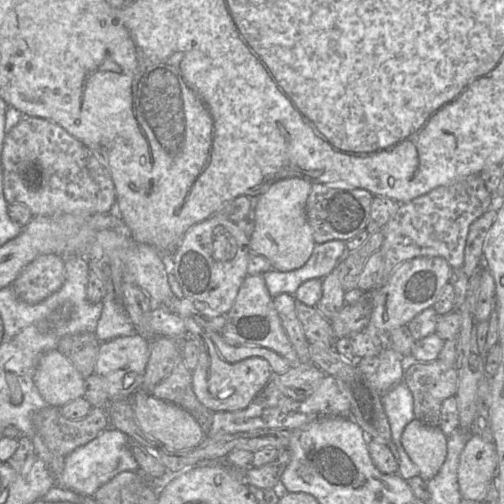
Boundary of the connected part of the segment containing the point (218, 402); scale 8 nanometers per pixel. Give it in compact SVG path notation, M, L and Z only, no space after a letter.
M188 334L188 337L189 337L189 338L192 338L192 339L195 339L195 340L198 342L198 344L199 344L199 359L198 359L198 364L197 364L197 366L192 370L192 388L193 388L193 391L194 391L195 395L196 395L196 397L198 398L198 400L199 400L206 408L208 408L208 409L209 409L210 411L212 411L212 412L232 412L232 411L237 411L237 410L240 410L240 409L243 409L243 408L247 407L247 406L252 402L252 400L263 390L263 388L267 385L267 383L274 377L274 374L273 374L273 372L272 372L272 369L271 369L271 367L270 367L269 362L268 362L267 360L263 359L263 358L260 358L260 357L249 357L249 358L247 358L247 359L244 359L244 360L241 360L241 361L238 361L238 362L235 362L235 363L229 363L229 362L225 361L224 359L222 359L222 358L220 357L216 345L213 343L213 341L211 340L211 338L210 338L209 336L208 336L208 338L205 339L205 340L204 340L204 339L201 339L201 338L194 338L194 337L192 337L192 336L189 335L189 334Z

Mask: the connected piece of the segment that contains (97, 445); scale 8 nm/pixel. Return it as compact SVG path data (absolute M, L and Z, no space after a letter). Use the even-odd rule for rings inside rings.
M112 427L107 428L95 439L65 456L63 469L57 476L58 483L83 496L93 497L102 485L117 474L139 469L139 465L131 452L130 444L131 440L126 434Z

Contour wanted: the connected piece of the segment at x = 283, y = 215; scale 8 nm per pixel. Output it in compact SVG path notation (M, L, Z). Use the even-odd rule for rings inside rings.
M285 177L272 183L256 197L255 228L249 237L249 247L251 252L267 258L273 269L284 272L298 269L308 261L312 254L316 242L306 215L306 201L311 188L312 183L306 178Z

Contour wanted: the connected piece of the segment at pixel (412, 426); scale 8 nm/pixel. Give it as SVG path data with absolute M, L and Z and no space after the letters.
M416 419L404 428L401 445L425 481L436 476L443 466L447 456L447 440L448 436L437 427Z

